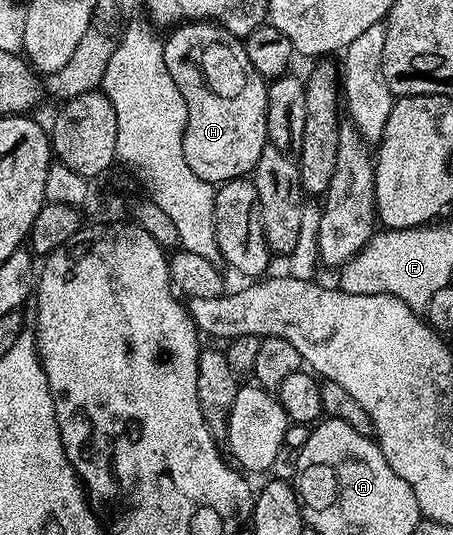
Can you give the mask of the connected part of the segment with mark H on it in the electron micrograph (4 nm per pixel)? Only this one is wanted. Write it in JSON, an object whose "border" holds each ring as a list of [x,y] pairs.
{"border":[[[190,20],[177,24],[163,41],[163,58],[173,83],[181,91],[187,104],[187,122],[183,146],[185,163],[194,173],[212,183],[232,181],[254,174],[257,159],[269,142],[267,140],[268,82],[249,63],[246,44],[220,24],[208,20]]]}

